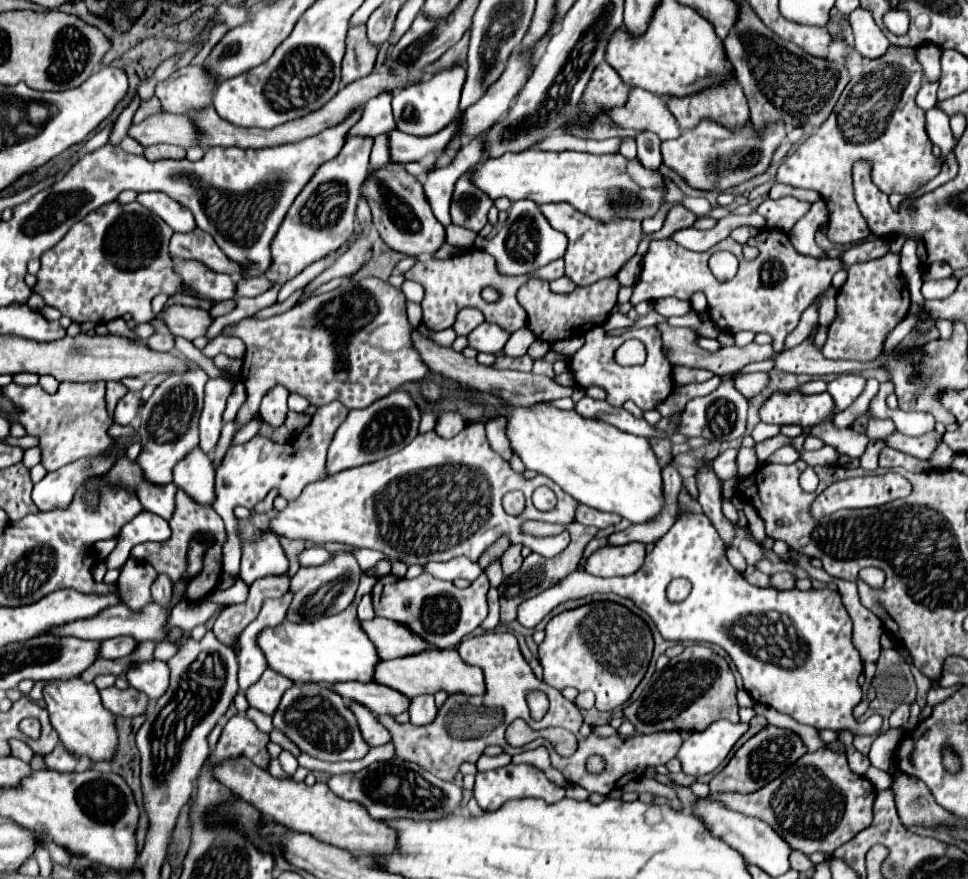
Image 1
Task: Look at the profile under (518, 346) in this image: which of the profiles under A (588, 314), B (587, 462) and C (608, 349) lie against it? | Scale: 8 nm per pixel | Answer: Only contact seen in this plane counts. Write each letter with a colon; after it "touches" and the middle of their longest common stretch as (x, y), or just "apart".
A: touches (530, 331)
B: apart
C: apart

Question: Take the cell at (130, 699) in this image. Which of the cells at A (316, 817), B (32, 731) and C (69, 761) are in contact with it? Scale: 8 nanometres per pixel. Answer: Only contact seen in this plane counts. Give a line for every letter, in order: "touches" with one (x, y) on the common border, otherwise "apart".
A: apart
B: apart
C: apart

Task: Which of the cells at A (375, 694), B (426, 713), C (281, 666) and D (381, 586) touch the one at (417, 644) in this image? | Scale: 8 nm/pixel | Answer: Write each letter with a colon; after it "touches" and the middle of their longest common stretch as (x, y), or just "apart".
A: apart
B: apart
C: touches (369, 639)
D: touches (407, 629)

